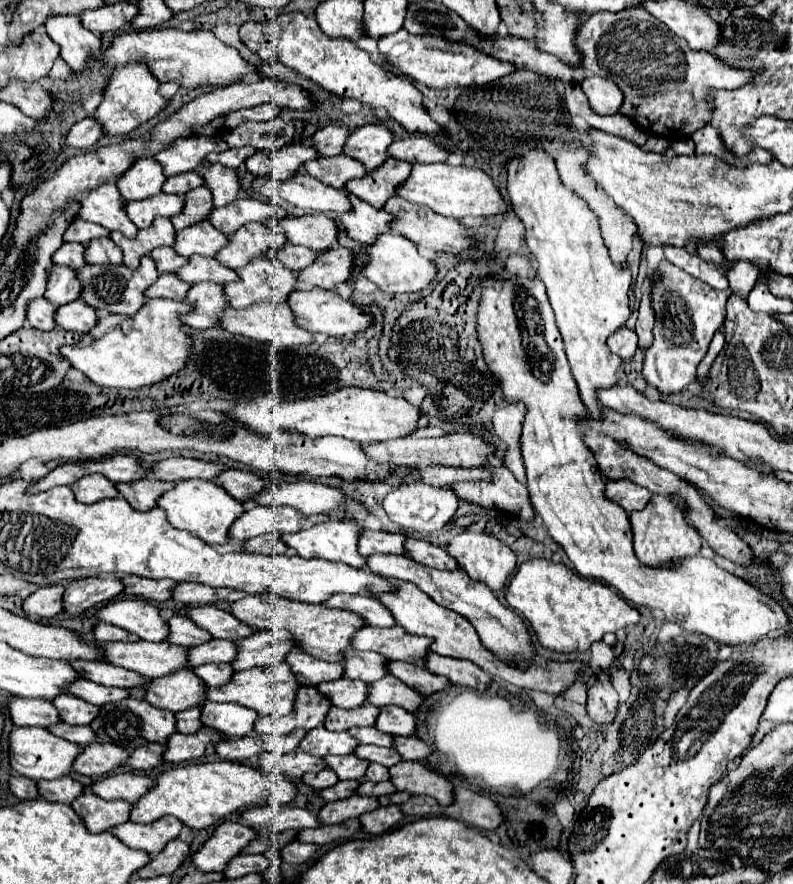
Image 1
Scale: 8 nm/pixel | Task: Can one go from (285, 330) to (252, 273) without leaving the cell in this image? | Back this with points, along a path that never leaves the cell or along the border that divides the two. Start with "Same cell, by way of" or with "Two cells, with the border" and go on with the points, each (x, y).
Two cells, with the border (228, 305), (231, 306), (231, 308), (246, 309), (247, 306), (256, 305), (256, 303), (261, 303), (264, 301), (269, 301), (270, 303), (286, 302)

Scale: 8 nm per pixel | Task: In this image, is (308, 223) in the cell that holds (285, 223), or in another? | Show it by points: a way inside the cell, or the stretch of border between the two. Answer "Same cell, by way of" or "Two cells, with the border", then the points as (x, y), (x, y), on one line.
Same cell, by way of (297, 225)

